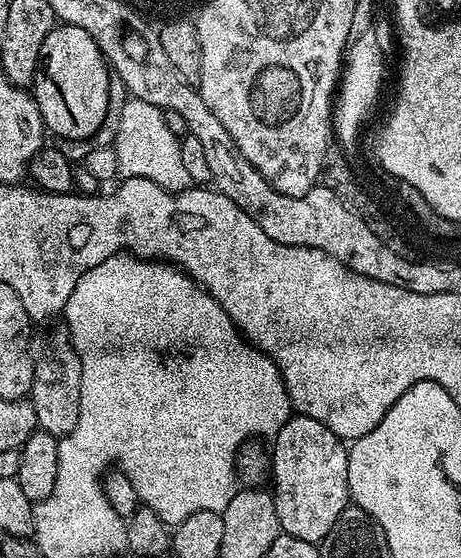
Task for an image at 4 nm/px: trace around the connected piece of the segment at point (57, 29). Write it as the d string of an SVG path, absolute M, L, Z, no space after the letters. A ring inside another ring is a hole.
M54 24L47 39L43 39L41 64L31 86L46 130L52 136L54 133L54 138L84 139L99 131L107 113L108 73L101 48L91 35L87 35L87 31L83 31L83 27Z

